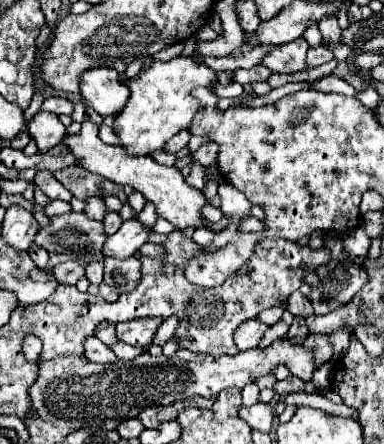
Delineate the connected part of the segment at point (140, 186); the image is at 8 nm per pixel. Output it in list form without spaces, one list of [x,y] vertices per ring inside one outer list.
[[[90,120],[82,122],[82,128],[78,134],[66,134],[64,136],[64,144],[66,148],[80,160],[80,166],[84,166],[88,172],[100,174],[116,184],[122,186],[132,186],[136,192],[144,194],[144,198],[148,202],[152,202],[156,206],[156,212],[166,218],[168,222],[172,222],[176,228],[184,230],[184,228],[200,228],[206,226],[202,224],[202,216],[200,210],[206,204],[206,198],[200,190],[190,188],[184,182],[184,176],[180,174],[178,168],[174,166],[160,166],[158,162],[154,162],[152,156],[124,156],[124,148],[120,146],[110,146],[104,144],[98,136],[98,126]]]

